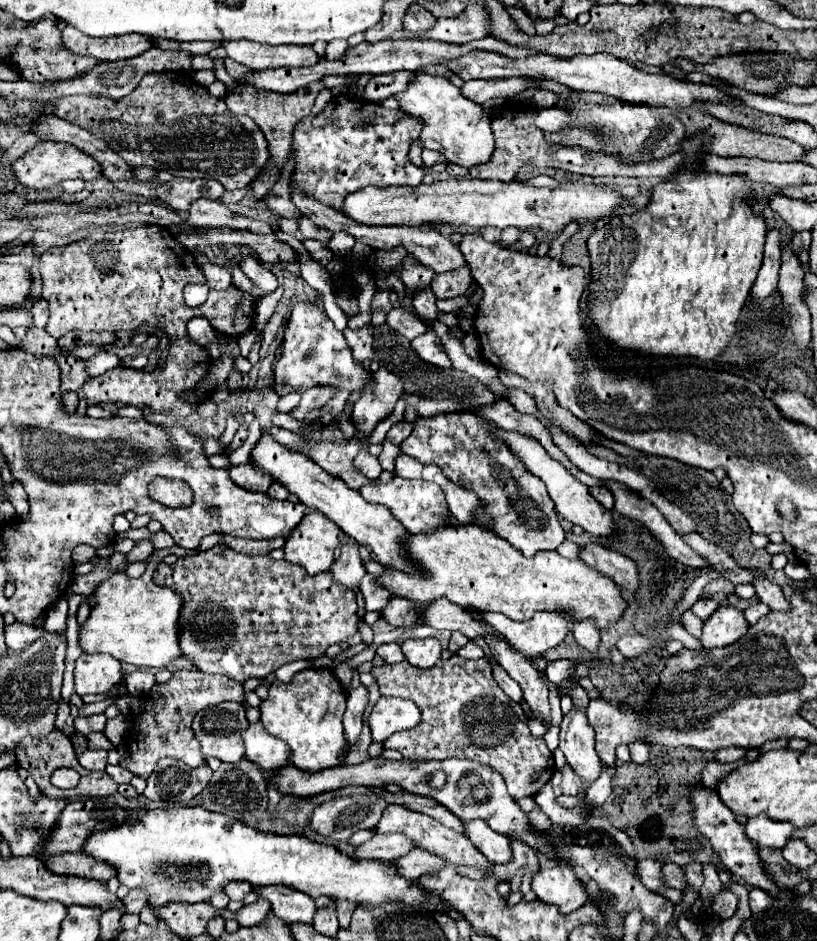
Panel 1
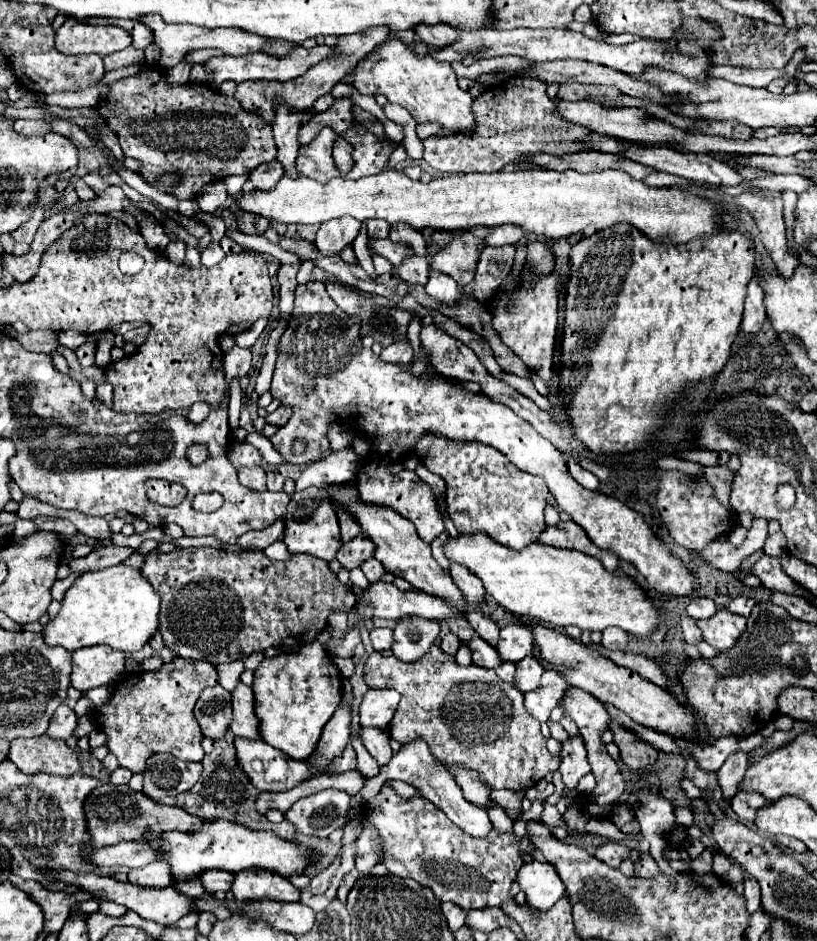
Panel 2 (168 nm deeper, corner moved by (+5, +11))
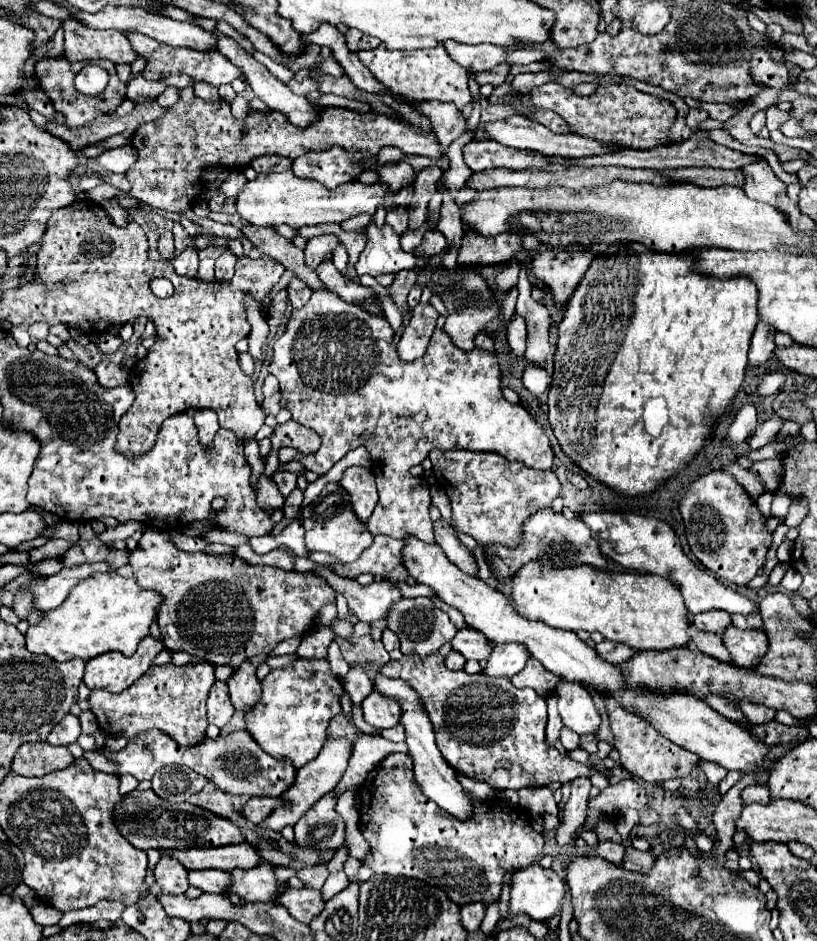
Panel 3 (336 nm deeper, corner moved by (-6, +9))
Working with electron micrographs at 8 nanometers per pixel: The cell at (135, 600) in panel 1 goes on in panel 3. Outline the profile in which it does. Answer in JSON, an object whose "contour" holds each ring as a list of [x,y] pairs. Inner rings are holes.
{"contour":[[[116,571],[92,575],[78,583],[60,607],[46,611],[36,625],[28,627],[24,635],[26,649],[30,653],[44,653],[54,661],[70,661],[76,657],[90,661],[108,651],[120,651],[130,657],[148,635],[158,603],[162,603],[160,595],[140,589],[134,579],[120,577]]]}

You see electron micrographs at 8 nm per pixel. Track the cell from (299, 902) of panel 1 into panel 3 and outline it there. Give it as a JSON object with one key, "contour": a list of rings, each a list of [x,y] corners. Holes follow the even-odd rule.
{"contour":[[[262,863],[254,869],[234,869],[230,875],[232,883],[222,895],[238,895],[244,901],[276,901],[278,881],[272,865]]]}

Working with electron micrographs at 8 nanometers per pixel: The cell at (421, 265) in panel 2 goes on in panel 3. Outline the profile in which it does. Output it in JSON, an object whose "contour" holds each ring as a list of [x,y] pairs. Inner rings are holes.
{"contour":[[[374,221],[368,223],[366,227],[368,243],[366,249],[360,253],[360,259],[356,263],[356,273],[358,275],[372,275],[378,277],[382,273],[392,273],[396,275],[402,269],[414,267],[414,255],[402,251],[400,247],[400,235],[392,231],[388,223],[378,227]]]}

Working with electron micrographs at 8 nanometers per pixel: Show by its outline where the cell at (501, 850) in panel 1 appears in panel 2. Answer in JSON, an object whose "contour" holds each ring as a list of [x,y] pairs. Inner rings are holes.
{"contour":[[[413,741],[409,743],[407,747],[401,747],[399,753],[393,755],[393,759],[381,767],[381,773],[379,775],[368,779],[363,789],[357,795],[354,796],[354,800],[357,804],[362,805],[370,800],[372,797],[377,795],[381,790],[382,786],[389,779],[399,779],[399,781],[407,781],[411,785],[415,785],[425,799],[429,799],[435,807],[439,807],[459,829],[463,829],[465,833],[473,835],[473,837],[485,837],[489,835],[489,831],[493,829],[489,817],[487,817],[487,811],[485,809],[479,809],[477,805],[471,805],[459,785],[455,783],[455,779],[447,773],[447,769],[435,769],[435,759],[431,757],[425,741]]]}

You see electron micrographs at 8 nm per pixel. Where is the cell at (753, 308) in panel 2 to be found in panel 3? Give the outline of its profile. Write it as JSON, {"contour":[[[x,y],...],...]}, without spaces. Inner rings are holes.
{"contour":[[[758,323],[754,337],[752,337],[752,345],[748,351],[748,365],[750,367],[760,367],[766,365],[772,359],[772,351],[774,351],[774,329],[768,329],[766,323]]]}

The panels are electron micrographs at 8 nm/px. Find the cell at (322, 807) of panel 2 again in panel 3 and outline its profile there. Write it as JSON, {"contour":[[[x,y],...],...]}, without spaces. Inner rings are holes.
{"contour":[[[324,795],[314,807],[294,825],[296,845],[318,851],[340,849],[344,845],[344,821],[336,813],[336,797]]]}

